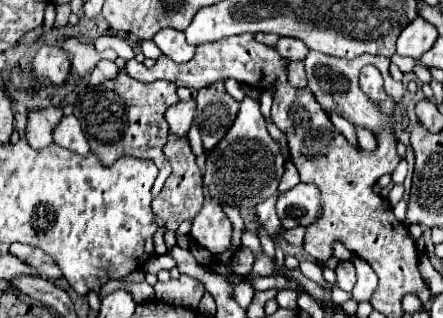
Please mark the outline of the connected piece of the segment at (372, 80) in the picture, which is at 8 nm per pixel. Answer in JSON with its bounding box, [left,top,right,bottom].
[359,67,393,113]

